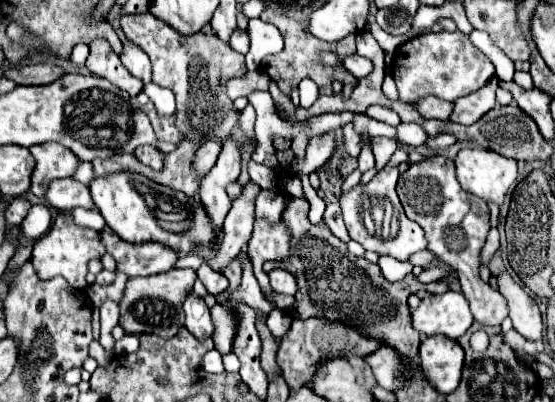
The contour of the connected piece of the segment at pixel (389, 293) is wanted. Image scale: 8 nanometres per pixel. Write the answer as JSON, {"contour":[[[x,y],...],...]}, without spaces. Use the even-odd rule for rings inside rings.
{"contour":[[[291,198],[281,214],[281,220],[285,220],[287,228],[291,230],[291,248],[295,252],[294,257],[287,260],[287,269],[293,272],[293,267],[299,267],[303,262],[307,292],[309,294],[295,294],[295,318],[305,320],[308,318],[321,318],[321,312],[327,320],[341,320],[343,324],[355,328],[359,334],[367,338],[375,338],[401,354],[415,358],[419,354],[421,334],[411,326],[411,312],[407,306],[407,298],[411,294],[417,294],[419,290],[427,290],[431,294],[441,294],[449,290],[445,282],[431,282],[421,284],[413,274],[407,274],[399,282],[387,282],[379,270],[377,264],[371,264],[365,258],[355,258],[345,252],[345,242],[341,242],[337,236],[331,234],[325,222],[311,224],[307,218],[309,202],[305,198]],[[321,244],[323,246],[323,258],[317,260],[317,266],[313,268],[309,276],[309,246]]]}

